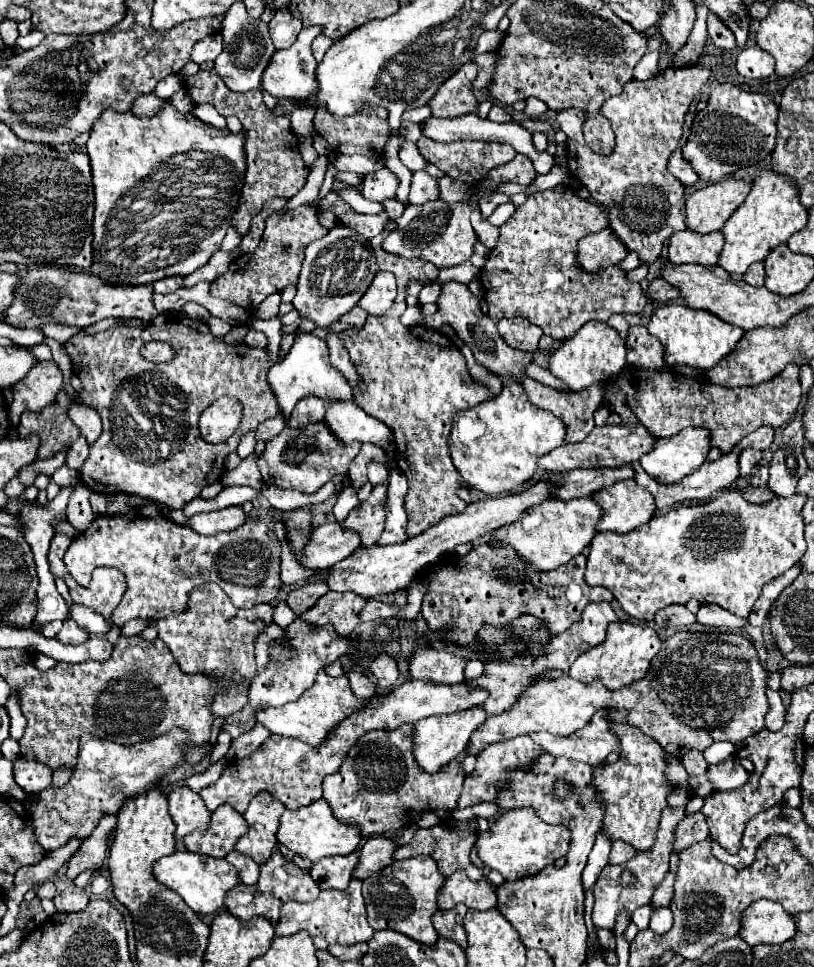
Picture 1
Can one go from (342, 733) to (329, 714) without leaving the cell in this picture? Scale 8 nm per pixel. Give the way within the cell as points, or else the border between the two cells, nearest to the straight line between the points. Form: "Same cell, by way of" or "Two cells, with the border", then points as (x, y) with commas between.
Two cells, with the border (317, 745), (320, 744), (320, 741), (324, 740), (324, 737), (328, 736), (328, 733), (340, 721), (343, 721), (353, 712), (360, 710)

